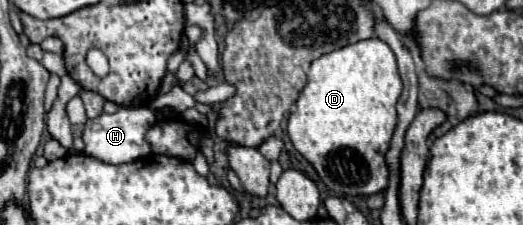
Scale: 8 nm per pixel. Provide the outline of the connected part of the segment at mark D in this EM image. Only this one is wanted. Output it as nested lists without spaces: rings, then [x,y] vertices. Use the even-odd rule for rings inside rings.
[[[380,38],[360,40],[316,58],[308,70],[308,84],[300,92],[296,112],[288,118],[288,136],[294,148],[314,166],[320,180],[344,196],[364,196],[382,192],[390,180],[386,152],[398,124],[396,102],[402,94],[402,80],[394,52]]]

